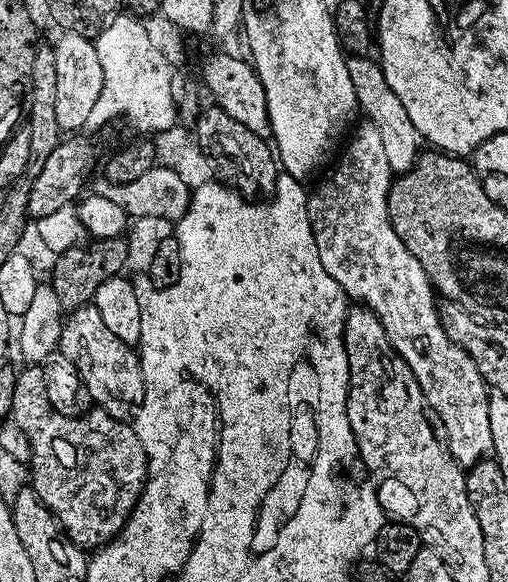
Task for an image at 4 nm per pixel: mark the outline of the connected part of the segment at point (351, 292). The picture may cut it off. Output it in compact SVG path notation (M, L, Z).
M369 121L347 141L345 148L337 159L333 182L328 182L309 193L307 211L310 214L311 228L314 232L318 256L322 260L322 268L338 280L345 295L357 303L372 310L382 320L382 328L386 328L386 336L390 344L406 360L410 372L418 380L422 392L430 400L430 404L438 412L442 424L446 428L446 436L450 444L450 452L454 460L465 468L471 468L483 462L492 454L492 437L490 436L490 412L488 400L489 387L484 377L478 372L474 360L464 351L459 342L444 330L438 309L437 291L434 289L426 268L414 260L414 254L399 239L389 220L388 196L389 188L394 181L387 153L383 150L382 136L378 128Z

